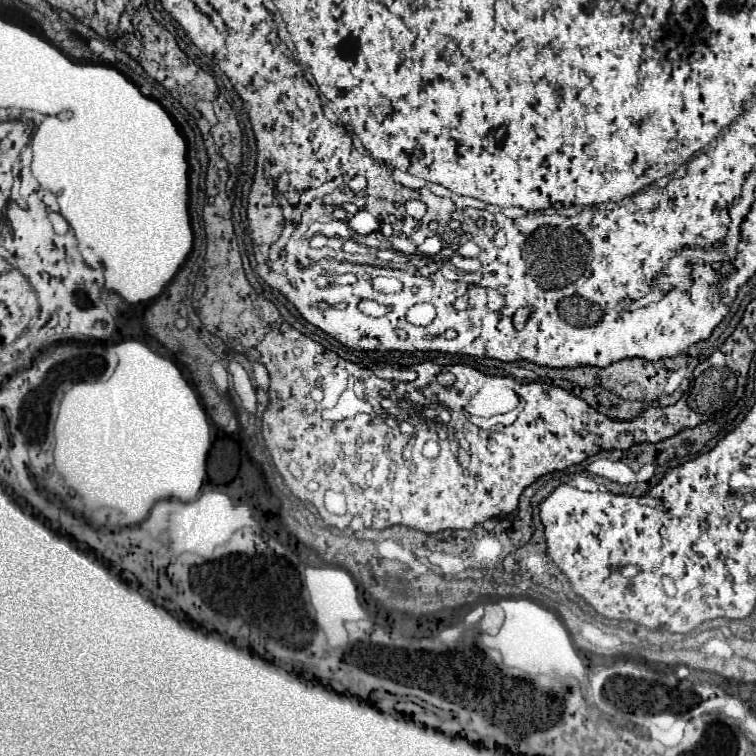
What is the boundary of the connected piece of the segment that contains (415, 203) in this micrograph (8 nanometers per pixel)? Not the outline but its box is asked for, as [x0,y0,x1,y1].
[405,200,426,220]

